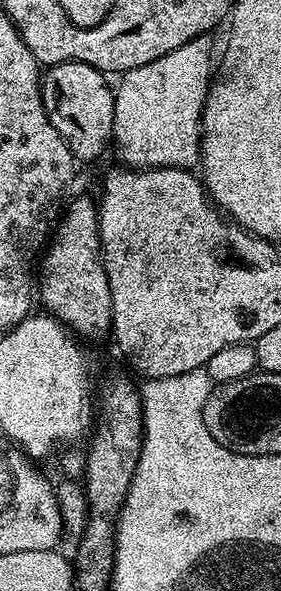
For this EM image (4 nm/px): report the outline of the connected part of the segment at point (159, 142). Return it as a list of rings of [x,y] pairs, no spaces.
[[[203,35],[184,43],[184,47],[176,47],[176,51],[168,51],[168,55],[160,55],[152,63],[144,63],[144,67],[129,69],[117,78],[114,89],[114,128],[113,148],[118,148],[118,157],[123,166],[131,169],[188,169],[193,170],[200,161],[202,148],[202,112],[206,96],[210,90],[212,74],[216,69],[216,57],[210,52],[214,45],[209,36]]]

